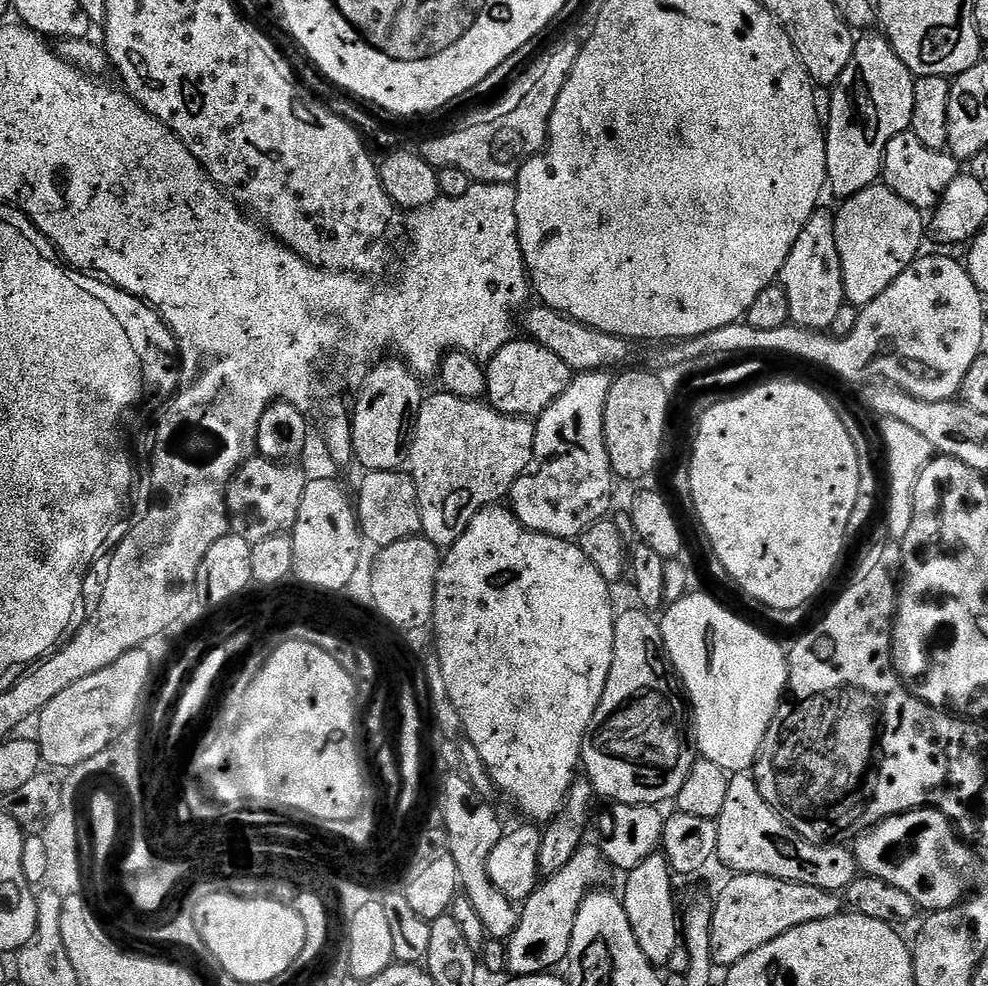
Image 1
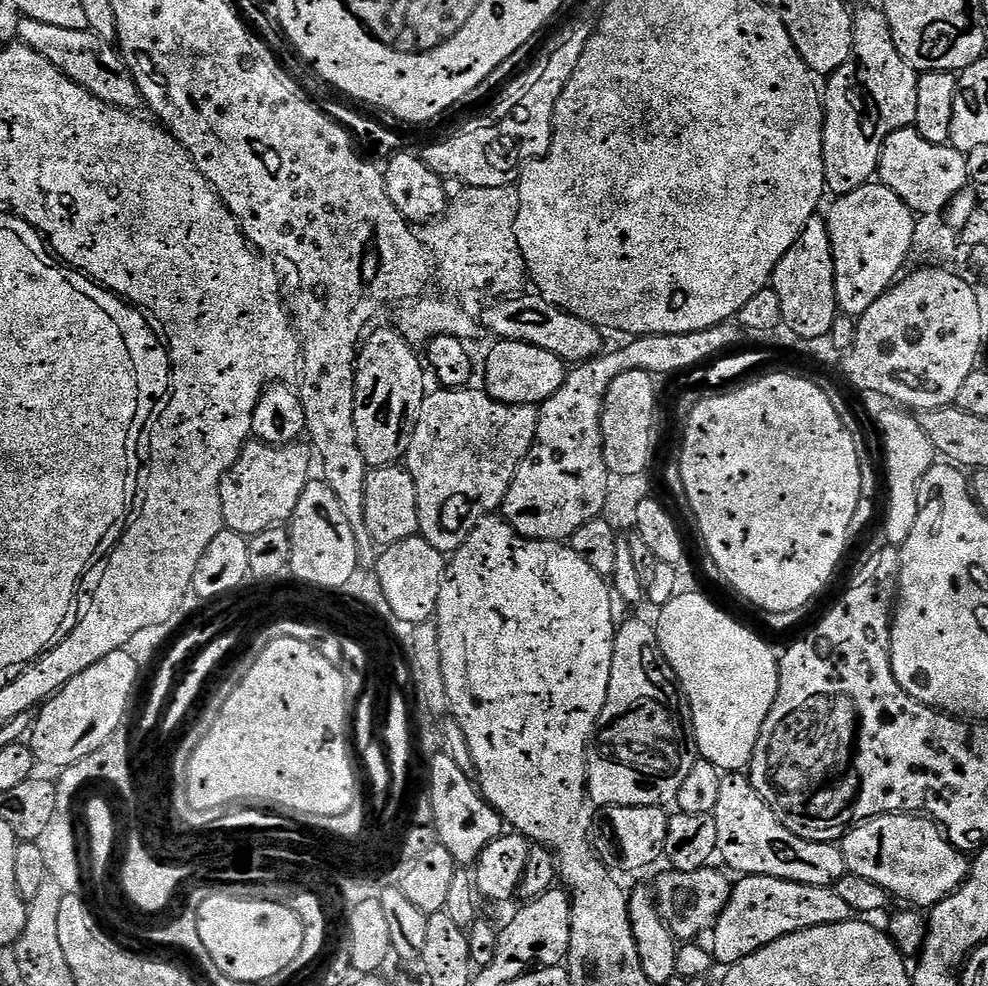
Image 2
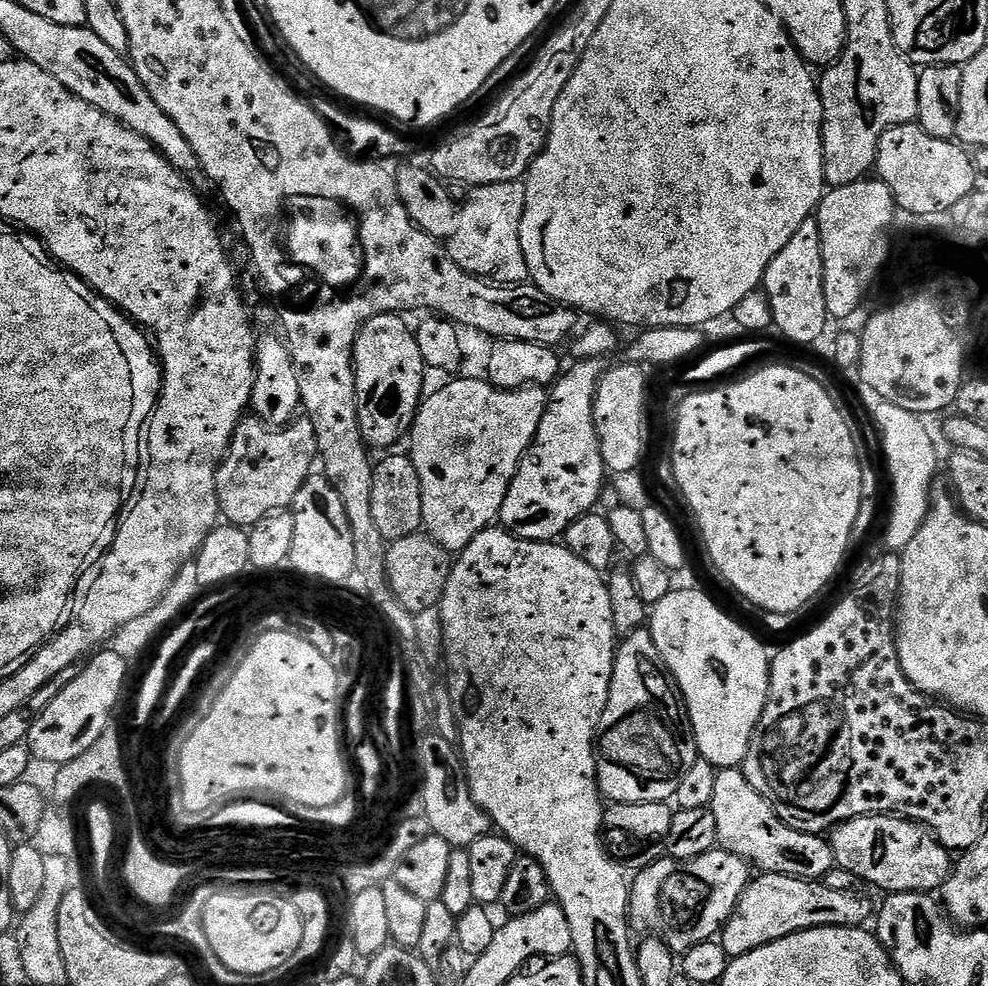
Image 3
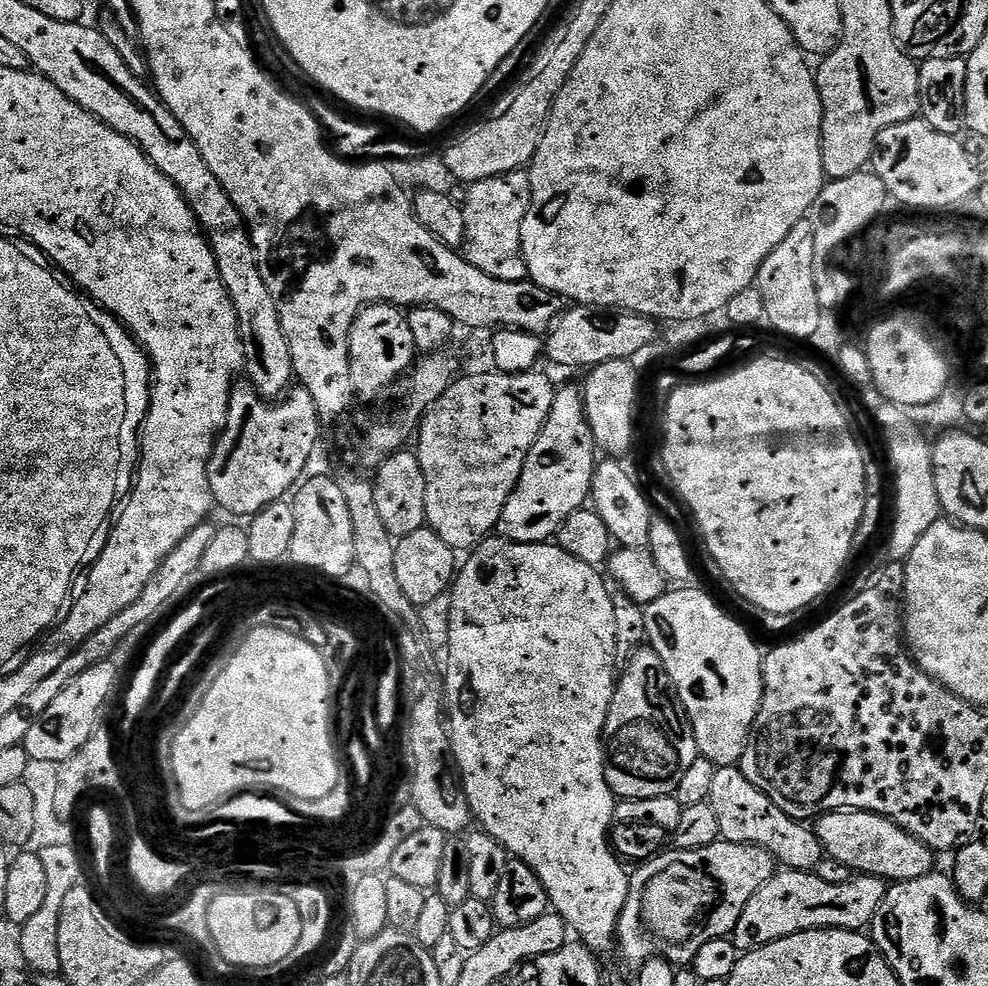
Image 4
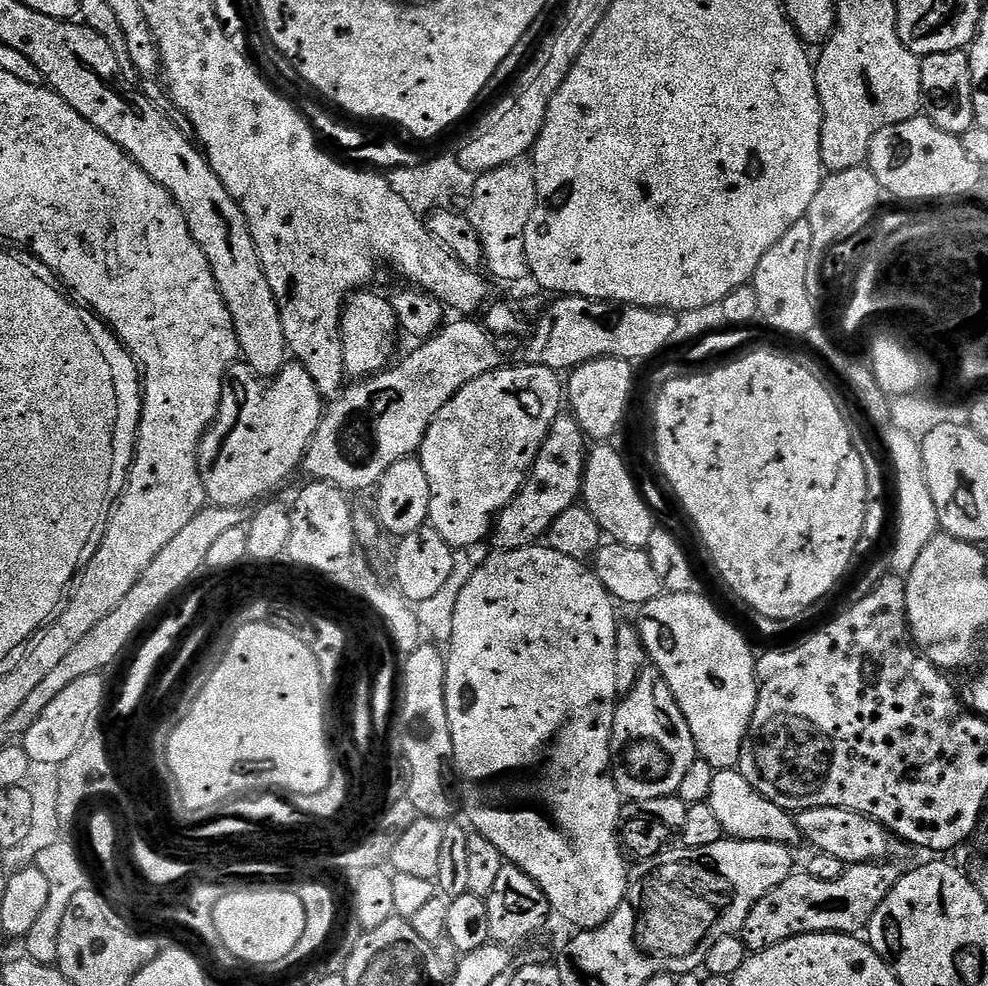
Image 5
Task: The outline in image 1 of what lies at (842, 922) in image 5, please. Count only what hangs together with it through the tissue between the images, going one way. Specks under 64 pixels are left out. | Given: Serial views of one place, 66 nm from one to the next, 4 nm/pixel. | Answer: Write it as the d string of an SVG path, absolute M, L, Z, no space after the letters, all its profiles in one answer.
M736 874L731 878L733 880L721 890L720 897L715 897L710 934L712 963L719 967L721 964L724 970L742 962L746 954L762 950L766 942L774 942L774 938L782 938L782 934L806 926L806 922L822 922L822 918L834 918L842 912L841 897L818 886L758 874Z

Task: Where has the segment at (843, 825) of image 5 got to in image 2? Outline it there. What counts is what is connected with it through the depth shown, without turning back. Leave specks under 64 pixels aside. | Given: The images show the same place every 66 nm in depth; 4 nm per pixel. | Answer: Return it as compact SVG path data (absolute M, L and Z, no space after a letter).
M924 814L875 816L873 820L857 824L851 832L845 834L842 847L844 856L848 859L848 872L851 875L866 878L882 886L893 897L901 896L902 899L912 903L909 905L919 906L924 910L931 909L933 904L942 902L950 894L954 894L968 878L969 857L959 852L949 842L944 829Z

